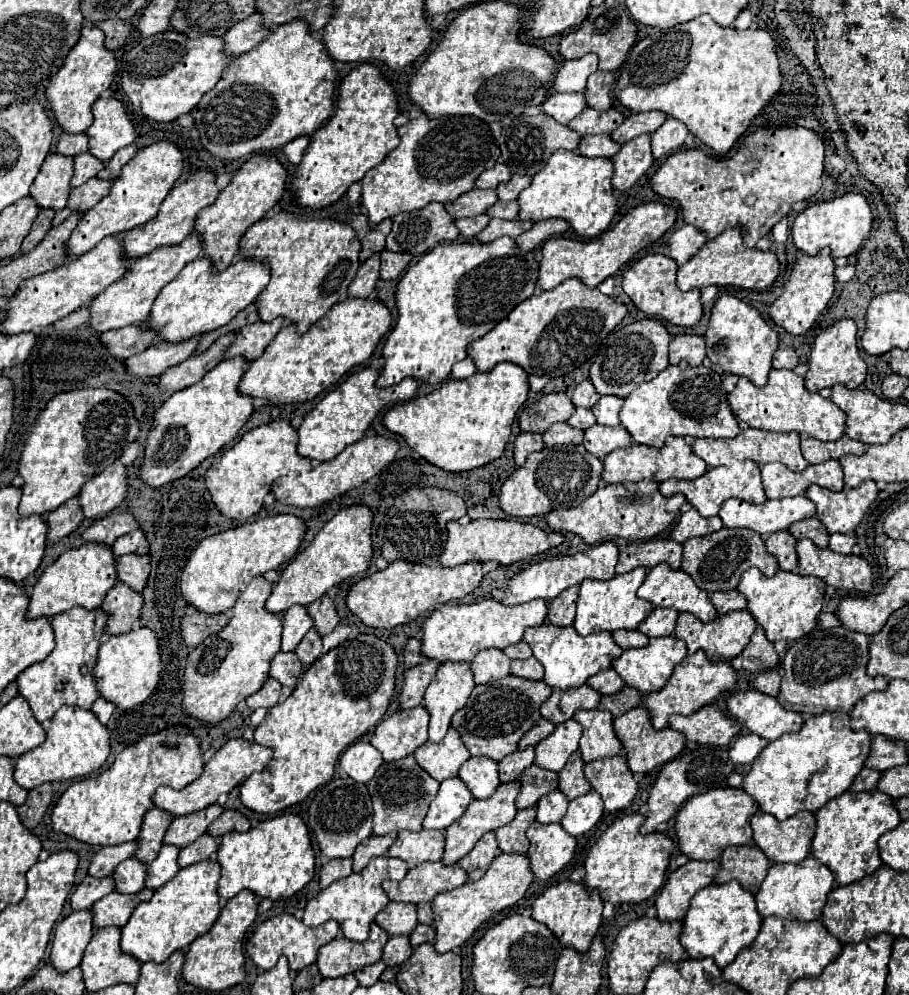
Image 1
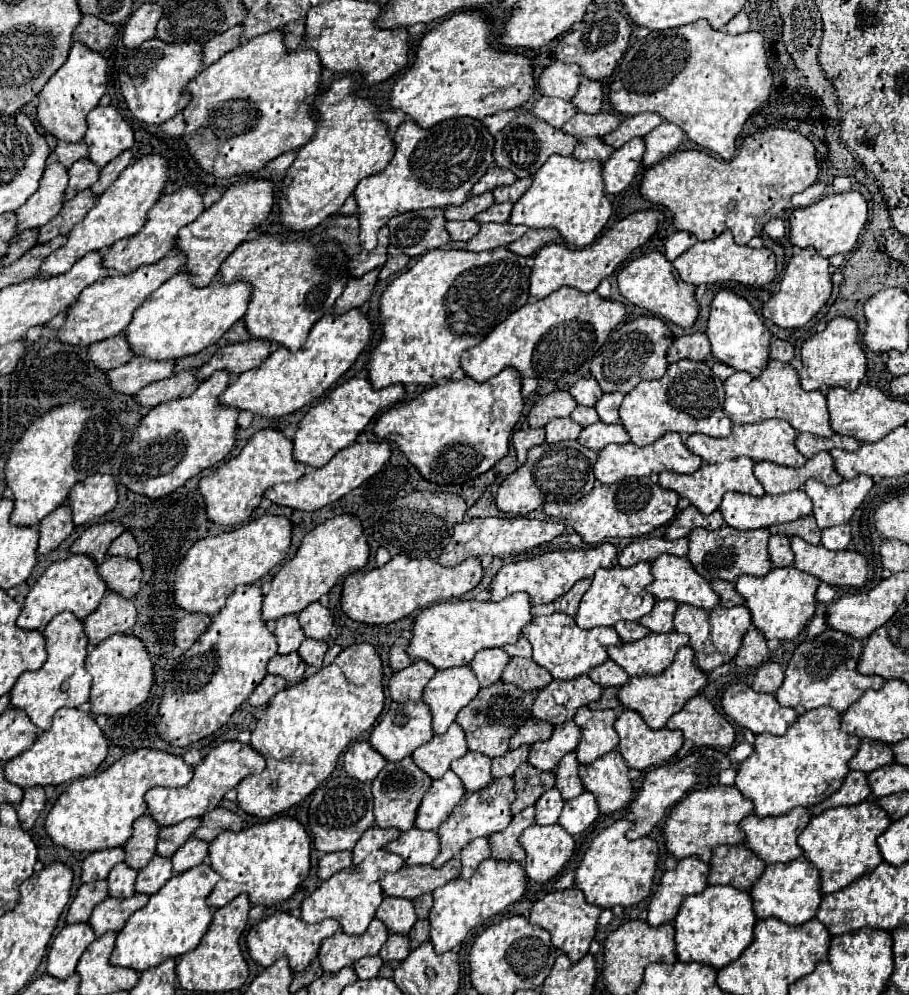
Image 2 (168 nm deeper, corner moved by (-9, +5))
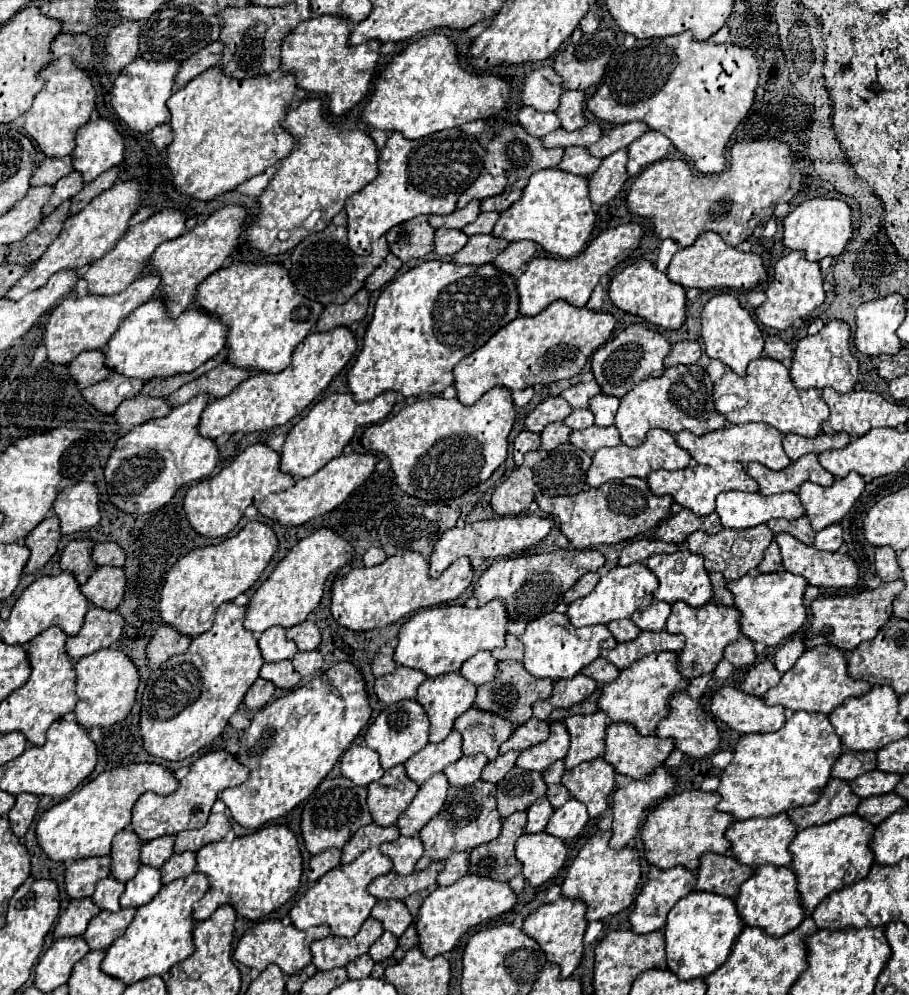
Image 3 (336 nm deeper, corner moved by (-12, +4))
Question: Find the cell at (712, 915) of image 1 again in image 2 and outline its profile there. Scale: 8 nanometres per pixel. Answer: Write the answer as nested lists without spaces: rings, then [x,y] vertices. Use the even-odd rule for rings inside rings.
[[[707,886],[701,894],[687,896],[673,920],[675,954],[679,962],[699,962],[721,970],[749,946],[755,926],[755,914],[749,892],[733,886]]]

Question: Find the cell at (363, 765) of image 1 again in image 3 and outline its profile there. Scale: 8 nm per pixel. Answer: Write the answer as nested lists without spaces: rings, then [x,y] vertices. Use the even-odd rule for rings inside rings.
[[[352,745],[340,761],[342,775],[352,779],[356,785],[366,787],[372,781],[378,781],[384,775],[384,769],[378,763],[378,755],[370,747]]]

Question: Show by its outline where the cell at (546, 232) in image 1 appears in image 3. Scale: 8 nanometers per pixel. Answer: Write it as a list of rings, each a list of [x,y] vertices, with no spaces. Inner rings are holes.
[[[516,241],[510,243],[496,259],[494,265],[510,275],[516,275],[520,271],[520,265],[530,261],[538,253],[538,247],[532,241]]]

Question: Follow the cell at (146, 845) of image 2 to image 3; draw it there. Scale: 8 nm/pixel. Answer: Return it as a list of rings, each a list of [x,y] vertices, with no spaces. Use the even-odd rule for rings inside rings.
[[[124,829],[112,843],[112,877],[130,881],[140,869],[140,837],[132,829]]]

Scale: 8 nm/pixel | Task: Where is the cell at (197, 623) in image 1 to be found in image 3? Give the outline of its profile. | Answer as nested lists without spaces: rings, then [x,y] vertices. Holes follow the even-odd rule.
[[[162,625],[156,635],[152,637],[150,645],[148,645],[148,661],[150,665],[158,665],[168,661],[174,655],[180,655],[188,649],[192,637],[190,635],[180,635],[180,631],[176,631],[176,627],[168,627]]]

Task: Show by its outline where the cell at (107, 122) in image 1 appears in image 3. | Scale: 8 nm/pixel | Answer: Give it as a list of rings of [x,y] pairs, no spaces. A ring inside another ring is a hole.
[[[98,117],[78,129],[72,157],[74,169],[80,171],[88,183],[122,161],[124,137],[110,119]]]

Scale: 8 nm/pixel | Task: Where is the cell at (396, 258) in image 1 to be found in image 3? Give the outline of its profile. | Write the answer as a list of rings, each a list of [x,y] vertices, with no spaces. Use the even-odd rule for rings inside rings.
[[[388,255],[388,257],[382,261],[382,265],[374,271],[374,275],[370,275],[370,279],[368,279],[368,283],[366,283],[364,287],[366,287],[368,291],[378,291],[378,289],[382,289],[386,283],[392,281],[392,277],[396,277],[396,273],[398,273],[400,267],[402,267],[402,261],[396,259],[394,255]]]

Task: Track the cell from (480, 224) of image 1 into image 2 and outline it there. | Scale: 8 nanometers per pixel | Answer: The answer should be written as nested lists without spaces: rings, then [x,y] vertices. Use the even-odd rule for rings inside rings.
[[[465,220],[465,222],[447,222],[445,228],[447,228],[451,240],[455,240],[455,242],[467,242],[467,240],[471,240],[477,234],[477,230],[481,226],[477,222]]]

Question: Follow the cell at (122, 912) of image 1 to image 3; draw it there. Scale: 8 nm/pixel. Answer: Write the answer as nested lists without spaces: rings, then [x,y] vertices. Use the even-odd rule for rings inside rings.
[[[126,907],[126,909],[120,909],[118,913],[100,911],[96,917],[92,917],[84,933],[84,939],[88,941],[90,949],[108,949],[114,939],[124,935],[134,913],[136,913],[136,907]]]

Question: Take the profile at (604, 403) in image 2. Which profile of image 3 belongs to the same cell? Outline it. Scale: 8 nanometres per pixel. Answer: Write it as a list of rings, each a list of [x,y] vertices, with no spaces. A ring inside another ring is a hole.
[[[596,395],[592,401],[590,401],[590,411],[594,413],[596,417],[596,425],[602,425],[602,427],[608,427],[608,425],[614,425],[614,415],[618,411],[618,405],[620,405],[620,399],[618,397],[612,397],[612,395]]]

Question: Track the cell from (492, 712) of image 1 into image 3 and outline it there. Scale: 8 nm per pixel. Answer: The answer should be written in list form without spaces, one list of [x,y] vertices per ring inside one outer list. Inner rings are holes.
[[[472,707],[454,721],[454,729],[458,729],[464,739],[464,755],[484,753],[492,761],[500,755],[500,745],[514,733],[516,725],[502,715],[492,715],[488,711]]]

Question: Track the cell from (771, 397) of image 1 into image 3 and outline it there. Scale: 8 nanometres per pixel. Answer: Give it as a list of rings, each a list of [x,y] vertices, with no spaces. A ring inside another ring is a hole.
[[[768,357],[752,361],[748,365],[746,377],[740,377],[728,369],[724,377],[714,383],[714,403],[718,413],[722,413],[734,425],[762,421],[770,423],[782,433],[796,433],[812,439],[822,433],[822,423],[828,419],[828,405],[820,397],[820,391],[796,389],[790,377],[790,369],[786,369],[780,361]]]

